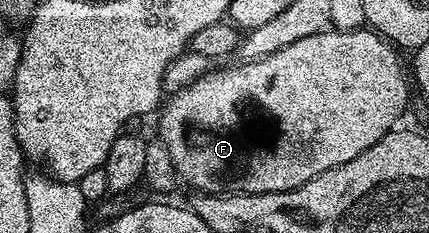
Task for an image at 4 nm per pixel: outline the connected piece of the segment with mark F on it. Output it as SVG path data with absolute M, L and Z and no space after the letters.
M367 27L362 28L346 28L343 30L325 30L318 34L310 34L310 38L298 38L298 42L290 42L290 46L286 46L282 50L278 50L274 54L264 56L261 60L250 60L247 62L236 62L233 68L220 68L217 72L208 72L205 76L197 78L193 84L188 84L185 88L180 88L172 97L167 97L166 103L163 105L160 116L160 134L158 134L158 140L165 144L166 150L170 150L170 158L174 162L176 167L177 177L181 181L184 180L192 187L192 190L196 192L228 192L229 190L234 192L292 192L298 186L302 186L306 182L310 182L310 178L314 178L318 174L322 174L326 170L330 170L334 166L342 166L346 162L350 162L350 158L358 158L358 154L362 154L362 150L370 150L370 146L374 146L374 142L378 142L384 135L390 131L393 131L397 127L396 124L400 120L400 115L404 112L404 107L408 104L408 84L410 88L410 80L404 77L404 68L400 65L397 49L393 47L389 41L385 40L379 32L375 30L369 30Z

